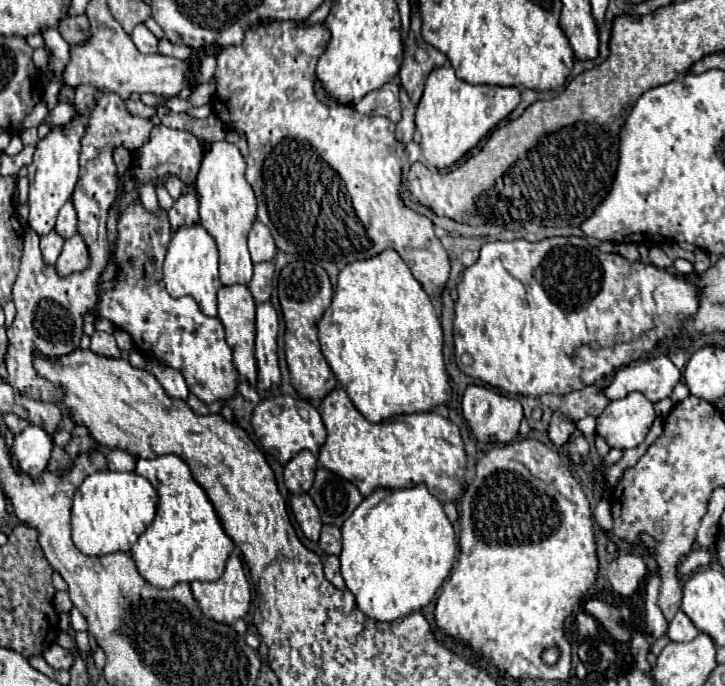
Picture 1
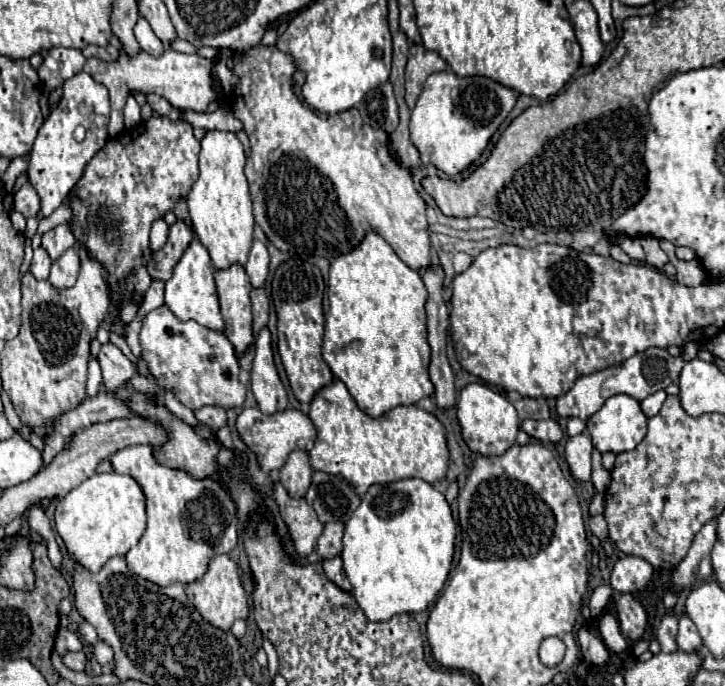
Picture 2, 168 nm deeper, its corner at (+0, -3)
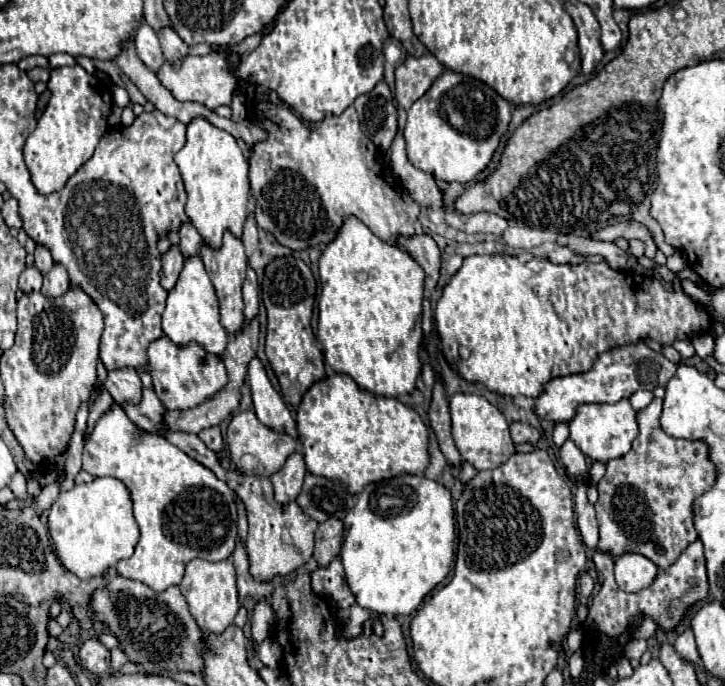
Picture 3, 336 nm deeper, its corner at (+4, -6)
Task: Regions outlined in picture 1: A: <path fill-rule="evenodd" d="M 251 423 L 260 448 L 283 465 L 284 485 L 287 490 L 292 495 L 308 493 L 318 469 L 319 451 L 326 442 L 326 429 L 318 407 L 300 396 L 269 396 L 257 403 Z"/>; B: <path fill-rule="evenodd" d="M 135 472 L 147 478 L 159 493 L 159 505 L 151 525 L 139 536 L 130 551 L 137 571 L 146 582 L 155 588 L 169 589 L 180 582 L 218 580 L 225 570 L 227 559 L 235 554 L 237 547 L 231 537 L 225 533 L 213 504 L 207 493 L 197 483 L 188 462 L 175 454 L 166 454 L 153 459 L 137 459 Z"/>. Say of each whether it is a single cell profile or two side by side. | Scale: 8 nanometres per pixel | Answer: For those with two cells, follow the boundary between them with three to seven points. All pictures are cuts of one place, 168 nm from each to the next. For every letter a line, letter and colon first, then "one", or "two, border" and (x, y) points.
A: two, border (317, 457), (308, 449), (302, 449), (283, 466)
B: one

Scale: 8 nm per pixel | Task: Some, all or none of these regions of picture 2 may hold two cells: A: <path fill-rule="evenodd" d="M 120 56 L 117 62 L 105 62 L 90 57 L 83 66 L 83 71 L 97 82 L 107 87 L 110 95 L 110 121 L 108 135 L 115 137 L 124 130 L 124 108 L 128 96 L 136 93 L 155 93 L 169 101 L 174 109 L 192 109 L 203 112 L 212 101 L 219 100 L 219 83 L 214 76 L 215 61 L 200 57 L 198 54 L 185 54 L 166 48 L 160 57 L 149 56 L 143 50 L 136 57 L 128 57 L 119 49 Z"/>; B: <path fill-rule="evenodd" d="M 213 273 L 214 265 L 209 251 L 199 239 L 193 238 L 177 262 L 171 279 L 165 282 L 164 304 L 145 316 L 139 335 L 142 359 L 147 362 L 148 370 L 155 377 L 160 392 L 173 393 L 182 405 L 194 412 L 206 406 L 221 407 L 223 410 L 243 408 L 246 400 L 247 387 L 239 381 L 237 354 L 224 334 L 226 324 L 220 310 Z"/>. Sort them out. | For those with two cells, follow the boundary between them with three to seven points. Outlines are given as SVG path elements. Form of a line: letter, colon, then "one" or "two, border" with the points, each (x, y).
A: one
B: two, border (164, 303), (180, 320), (196, 320), (200, 324), (223, 334)

